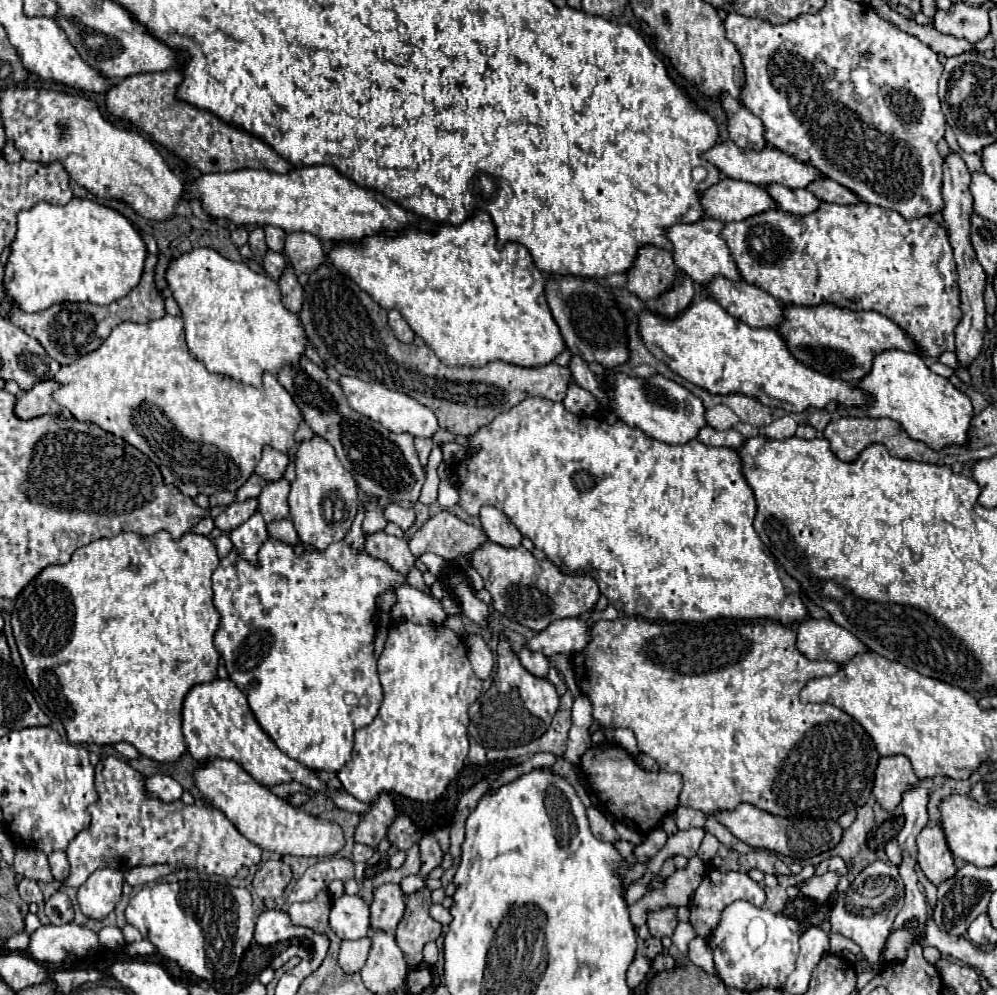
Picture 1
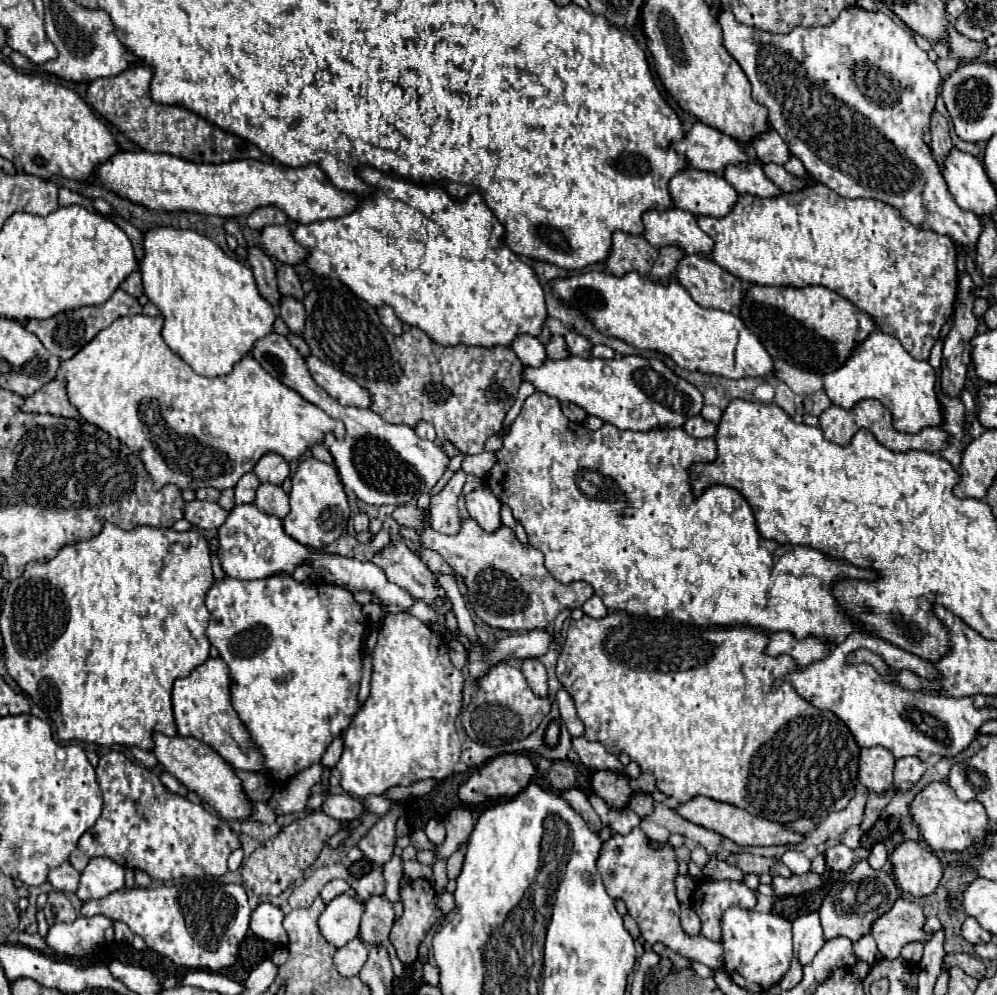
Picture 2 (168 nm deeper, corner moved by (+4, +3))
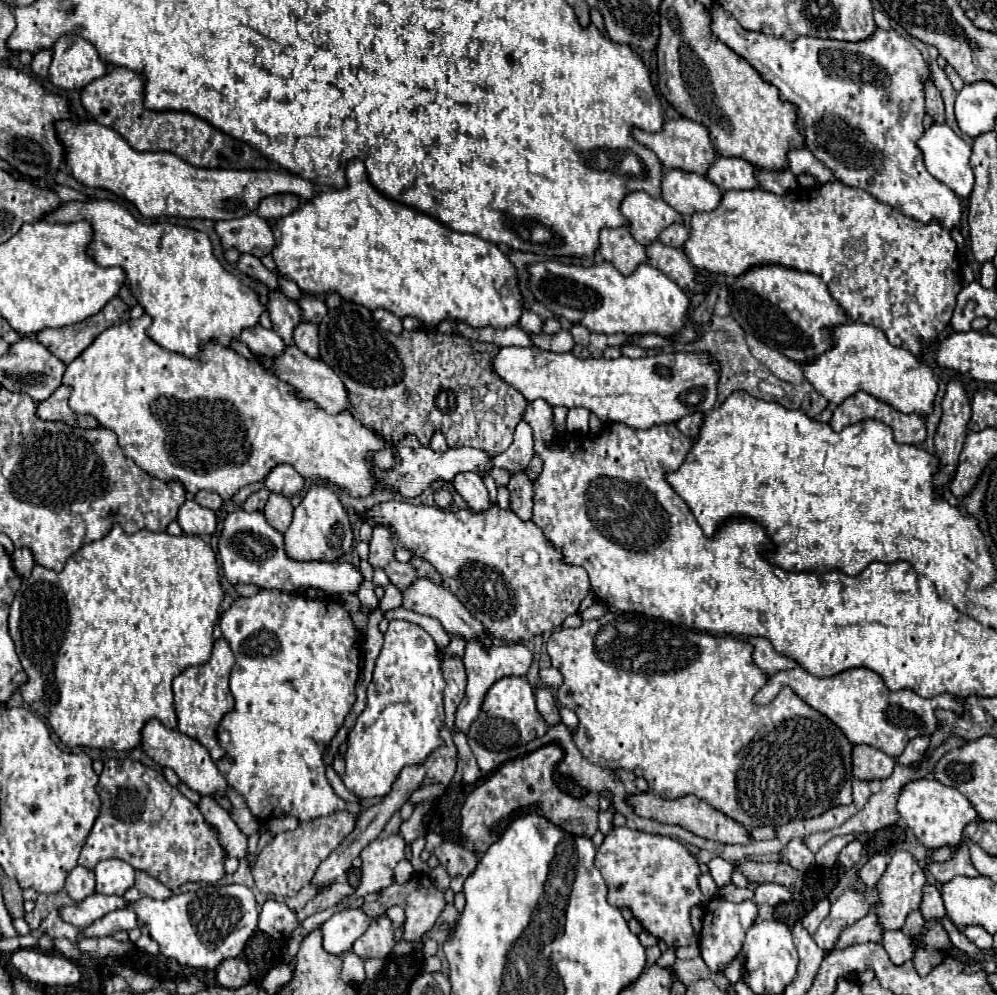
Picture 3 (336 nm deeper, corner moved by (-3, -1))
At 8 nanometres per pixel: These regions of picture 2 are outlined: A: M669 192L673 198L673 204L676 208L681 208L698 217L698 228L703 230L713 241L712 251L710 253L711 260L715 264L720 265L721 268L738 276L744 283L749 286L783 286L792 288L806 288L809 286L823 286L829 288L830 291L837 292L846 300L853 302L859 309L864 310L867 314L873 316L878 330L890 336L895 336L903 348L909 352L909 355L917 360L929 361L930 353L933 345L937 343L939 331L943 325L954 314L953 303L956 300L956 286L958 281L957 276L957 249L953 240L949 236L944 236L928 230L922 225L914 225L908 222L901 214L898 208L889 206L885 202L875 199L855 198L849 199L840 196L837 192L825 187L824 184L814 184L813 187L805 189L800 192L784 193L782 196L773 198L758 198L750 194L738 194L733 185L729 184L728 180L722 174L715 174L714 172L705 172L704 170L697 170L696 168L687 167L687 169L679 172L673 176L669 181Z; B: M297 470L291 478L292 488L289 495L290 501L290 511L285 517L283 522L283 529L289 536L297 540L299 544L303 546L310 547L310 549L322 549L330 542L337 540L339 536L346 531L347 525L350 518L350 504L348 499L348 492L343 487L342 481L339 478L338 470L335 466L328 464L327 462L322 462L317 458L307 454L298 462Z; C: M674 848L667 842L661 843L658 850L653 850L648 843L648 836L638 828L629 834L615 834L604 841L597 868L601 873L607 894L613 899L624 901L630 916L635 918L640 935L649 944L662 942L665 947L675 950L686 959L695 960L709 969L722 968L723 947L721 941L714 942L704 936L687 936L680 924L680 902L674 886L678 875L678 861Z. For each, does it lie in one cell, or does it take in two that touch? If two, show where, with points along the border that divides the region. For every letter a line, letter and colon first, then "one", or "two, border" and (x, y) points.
A: two, border (740, 195), (736, 204), (723, 217), (713, 217), (711, 215), (697, 216)
B: one
C: one

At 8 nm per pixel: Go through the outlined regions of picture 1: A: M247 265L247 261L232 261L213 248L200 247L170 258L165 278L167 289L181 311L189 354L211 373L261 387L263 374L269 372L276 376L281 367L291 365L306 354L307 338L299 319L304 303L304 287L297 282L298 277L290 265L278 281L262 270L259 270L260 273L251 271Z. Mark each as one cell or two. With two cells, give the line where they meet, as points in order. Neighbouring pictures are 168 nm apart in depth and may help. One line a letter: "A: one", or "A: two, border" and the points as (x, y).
A: two, border (278, 281), (281, 302), (298, 316)

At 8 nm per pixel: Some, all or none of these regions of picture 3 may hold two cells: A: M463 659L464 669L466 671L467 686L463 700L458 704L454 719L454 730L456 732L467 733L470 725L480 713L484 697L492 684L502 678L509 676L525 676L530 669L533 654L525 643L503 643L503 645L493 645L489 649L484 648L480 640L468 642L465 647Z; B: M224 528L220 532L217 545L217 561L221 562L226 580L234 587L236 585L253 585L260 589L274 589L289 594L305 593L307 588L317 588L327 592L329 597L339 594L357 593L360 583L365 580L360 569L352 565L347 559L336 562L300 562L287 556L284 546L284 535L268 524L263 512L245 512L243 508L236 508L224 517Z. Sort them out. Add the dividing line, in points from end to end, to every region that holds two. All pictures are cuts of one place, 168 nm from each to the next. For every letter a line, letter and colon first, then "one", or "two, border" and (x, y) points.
A: one
B: one

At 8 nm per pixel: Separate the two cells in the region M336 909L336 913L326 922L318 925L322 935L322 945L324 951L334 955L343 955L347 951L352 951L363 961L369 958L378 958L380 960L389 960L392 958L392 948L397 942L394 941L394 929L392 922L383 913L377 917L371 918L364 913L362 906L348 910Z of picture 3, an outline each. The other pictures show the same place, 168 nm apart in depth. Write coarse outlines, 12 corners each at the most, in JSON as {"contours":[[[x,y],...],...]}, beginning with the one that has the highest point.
{"contours":[[[362,906],[318,925],[324,951],[343,955],[371,923]],[[383,913],[351,946],[363,961],[392,958],[392,922]]]}

